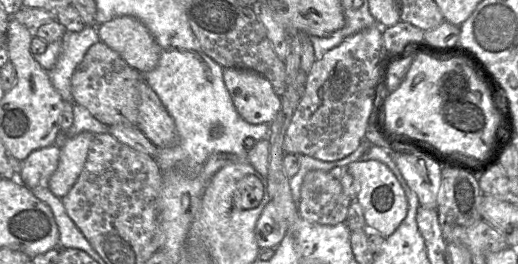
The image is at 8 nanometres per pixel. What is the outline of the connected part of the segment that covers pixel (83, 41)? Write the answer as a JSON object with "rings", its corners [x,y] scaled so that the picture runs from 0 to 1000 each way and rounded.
{"rings":[[[166,95],[153,121],[127,121],[120,144],[120,182],[106,250],[93,269],[100,322],[124,383],[137,386],[139,284],[164,212],[168,189],[193,155],[187,98]]]}

